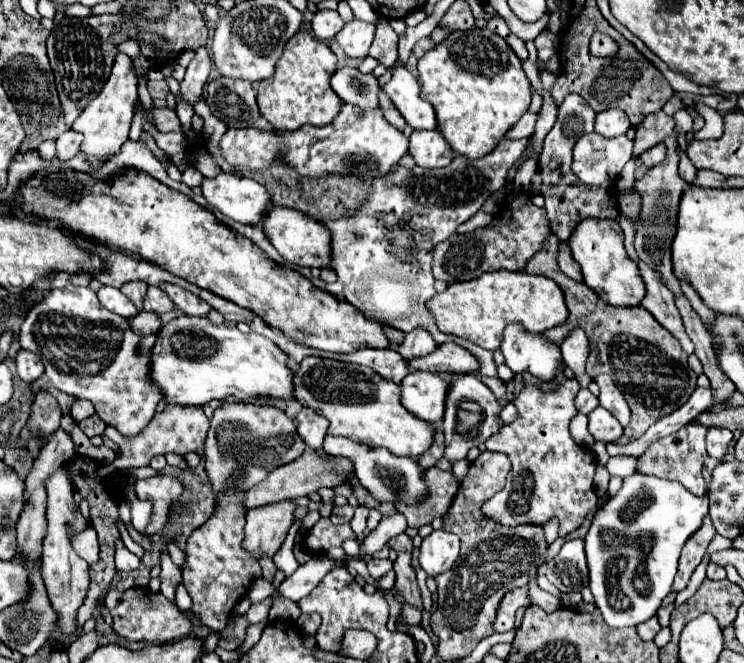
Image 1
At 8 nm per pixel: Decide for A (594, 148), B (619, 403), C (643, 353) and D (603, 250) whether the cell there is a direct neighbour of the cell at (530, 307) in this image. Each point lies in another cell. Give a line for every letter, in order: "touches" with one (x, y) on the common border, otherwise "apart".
A: apart
B: apart
C: touches (562, 293)
D: apart

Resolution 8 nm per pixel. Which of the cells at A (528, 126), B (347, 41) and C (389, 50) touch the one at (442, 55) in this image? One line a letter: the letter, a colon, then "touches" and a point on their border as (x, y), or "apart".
A: touches (515, 123)
B: apart
C: apart

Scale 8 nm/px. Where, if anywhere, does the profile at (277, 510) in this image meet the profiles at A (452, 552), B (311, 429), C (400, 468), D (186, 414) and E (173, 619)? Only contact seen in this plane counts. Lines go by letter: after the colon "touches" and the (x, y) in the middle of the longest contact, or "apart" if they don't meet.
A: apart
B: apart
C: apart
D: apart
E: apart

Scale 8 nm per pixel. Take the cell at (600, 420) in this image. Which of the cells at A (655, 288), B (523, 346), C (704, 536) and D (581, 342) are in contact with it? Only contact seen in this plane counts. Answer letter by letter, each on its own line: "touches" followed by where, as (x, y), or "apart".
A: apart
B: apart
C: apart
D: apart

